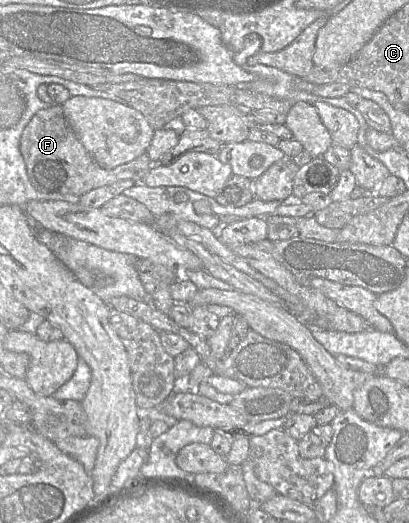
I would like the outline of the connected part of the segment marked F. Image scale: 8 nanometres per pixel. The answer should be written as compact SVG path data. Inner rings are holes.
M53 105L38 111L24 128L20 138L23 156L31 184L41 193L59 193L81 196L88 191L122 180L144 184L153 167L147 153L113 169L101 167L85 149L66 120L62 105Z

